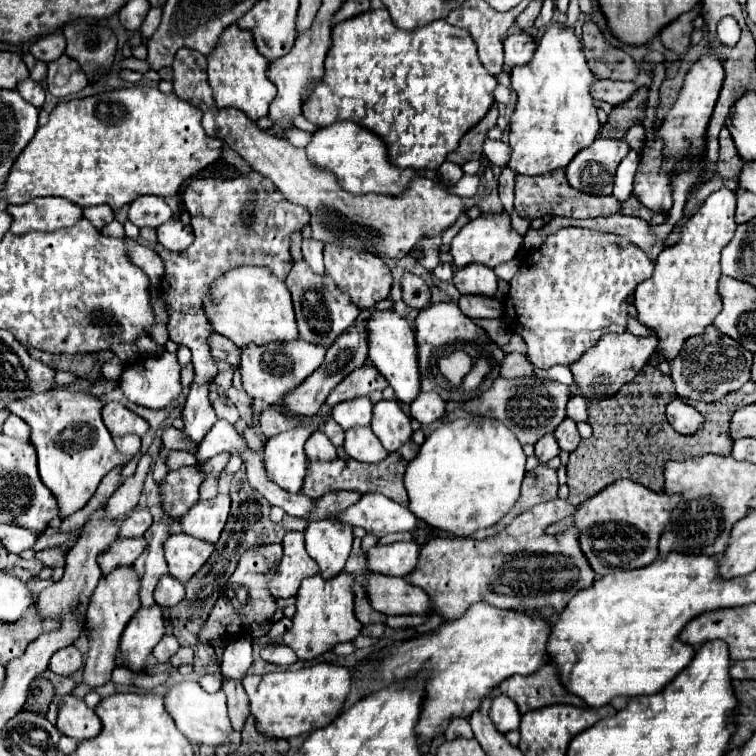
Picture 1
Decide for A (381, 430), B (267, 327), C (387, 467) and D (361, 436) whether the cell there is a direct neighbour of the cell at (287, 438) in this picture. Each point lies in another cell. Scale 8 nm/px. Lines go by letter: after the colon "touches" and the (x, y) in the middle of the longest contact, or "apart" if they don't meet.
A: apart
B: apart
C: touches (304, 477)
D: apart

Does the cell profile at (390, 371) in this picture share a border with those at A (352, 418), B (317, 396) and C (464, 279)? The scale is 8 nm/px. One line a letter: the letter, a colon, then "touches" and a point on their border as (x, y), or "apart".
A: apart
B: touches (368, 338)
C: apart

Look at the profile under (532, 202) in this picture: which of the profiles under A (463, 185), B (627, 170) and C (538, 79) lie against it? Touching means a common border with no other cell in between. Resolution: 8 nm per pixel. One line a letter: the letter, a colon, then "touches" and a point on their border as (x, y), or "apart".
A: apart
B: touches (617, 198)
C: touches (540, 173)

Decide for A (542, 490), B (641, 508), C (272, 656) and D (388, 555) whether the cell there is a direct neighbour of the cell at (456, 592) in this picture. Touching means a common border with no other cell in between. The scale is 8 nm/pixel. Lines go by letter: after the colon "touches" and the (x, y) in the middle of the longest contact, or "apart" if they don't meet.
A: touches (512, 521)
B: touches (579, 537)
C: apart
D: touches (416, 565)

